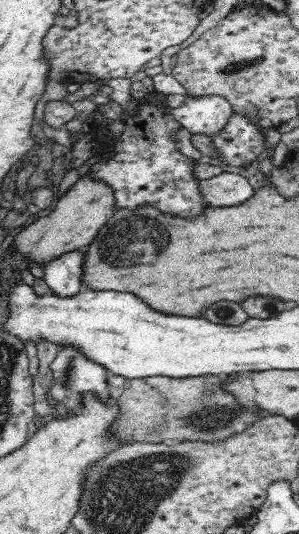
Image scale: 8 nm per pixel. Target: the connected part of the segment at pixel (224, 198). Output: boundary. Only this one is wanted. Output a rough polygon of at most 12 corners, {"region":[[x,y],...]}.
{"region":[[230,171],[201,179],[210,207],[237,206],[255,193],[248,179]]}

